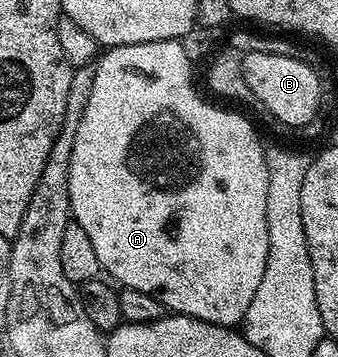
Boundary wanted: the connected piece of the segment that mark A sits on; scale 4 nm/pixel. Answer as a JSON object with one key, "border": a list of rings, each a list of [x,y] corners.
{"border":[[[180,41],[114,46],[106,49],[96,59],[95,65],[97,71],[94,87],[88,97],[87,108],[83,112],[71,151],[69,192],[72,221],[79,223],[83,232],[87,232],[91,244],[95,247],[95,256],[99,256],[102,271],[118,287],[147,292],[147,296],[155,296],[155,300],[163,303],[166,311],[175,314],[186,314],[204,322],[230,328],[244,323],[247,308],[251,308],[251,300],[255,300],[255,291],[263,280],[263,268],[267,268],[269,255],[266,147],[261,146],[260,140],[257,139],[256,128],[243,115],[236,114],[233,110],[224,110],[221,106],[212,106],[208,97],[201,98],[200,92],[193,87],[194,63],[187,60],[187,52],[183,52]]]}

